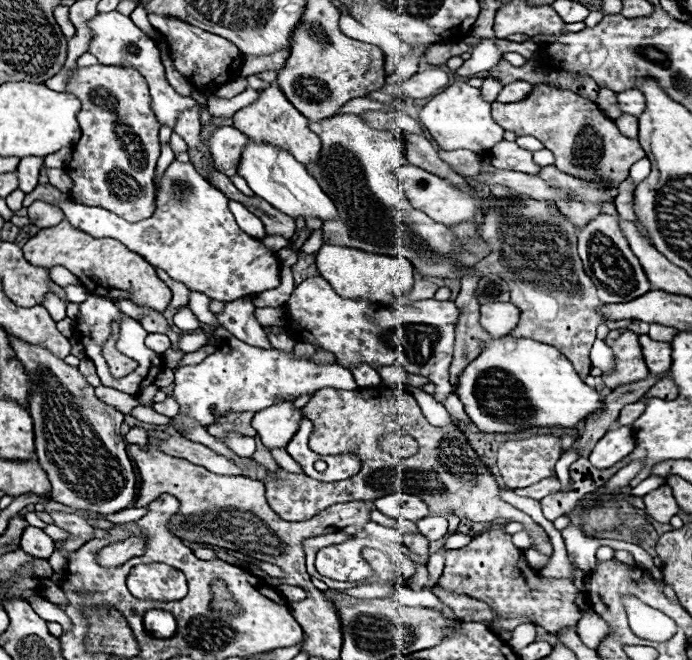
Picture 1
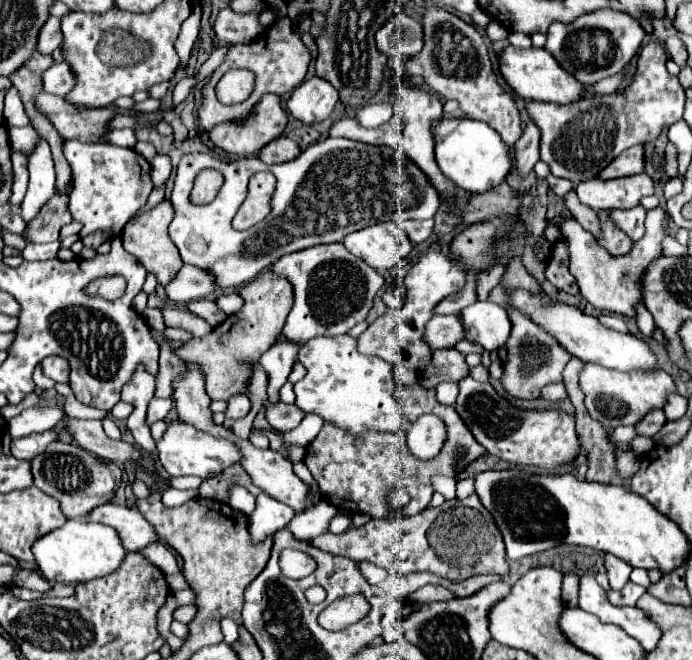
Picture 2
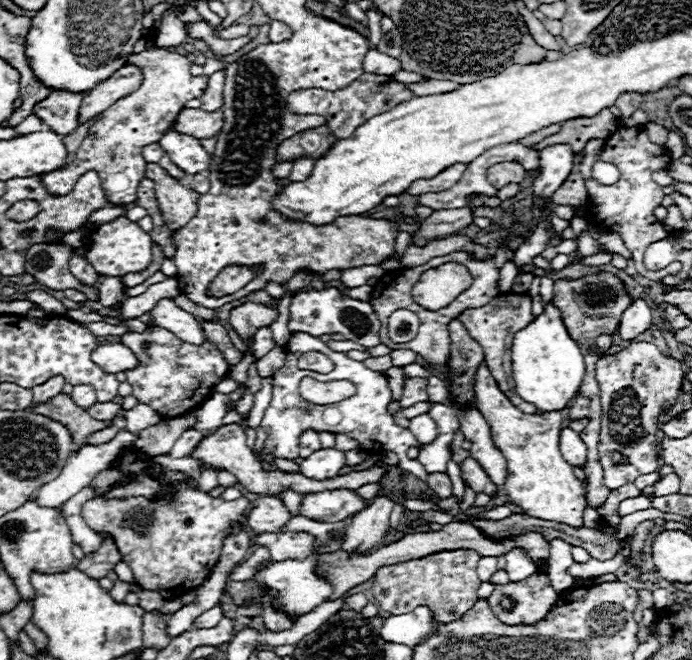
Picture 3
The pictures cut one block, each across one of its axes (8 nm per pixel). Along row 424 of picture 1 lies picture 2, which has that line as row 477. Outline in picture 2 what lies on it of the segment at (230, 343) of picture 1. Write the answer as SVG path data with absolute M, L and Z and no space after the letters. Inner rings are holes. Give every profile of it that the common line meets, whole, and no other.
M170 424L164 436L156 442L156 450L162 466L170 476L200 476L202 480L222 472L222 468L240 462L238 448L228 440L206 436L206 432L194 432L188 424Z

